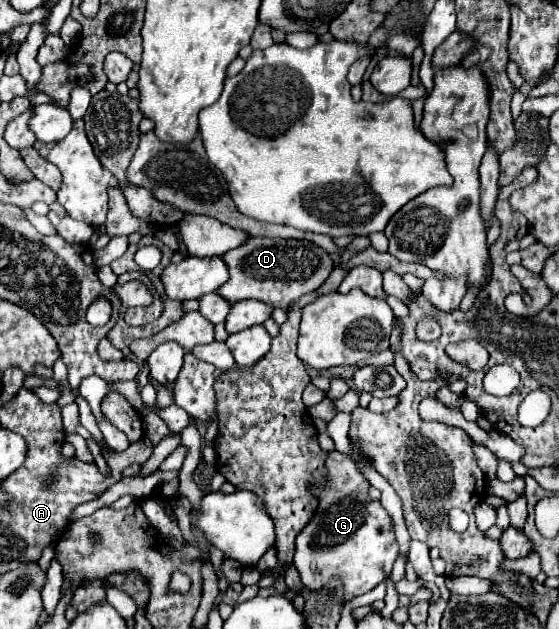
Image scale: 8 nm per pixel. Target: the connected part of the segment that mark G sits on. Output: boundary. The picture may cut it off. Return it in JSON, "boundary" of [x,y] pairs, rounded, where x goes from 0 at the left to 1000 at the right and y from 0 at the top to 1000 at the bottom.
{"boundary":[[[624,695],[624,723],[596,717],[585,723],[581,746],[585,758],[578,771],[553,768],[549,781],[567,793],[560,825],[531,851],[524,895],[538,914],[538,924],[556,936],[574,936],[589,921],[606,917],[617,927],[617,955],[649,946],[678,930],[696,911],[710,889],[714,870],[707,860],[703,828],[692,809],[660,790],[660,765],[642,749],[639,727],[660,733],[646,717],[646,701]]]}

